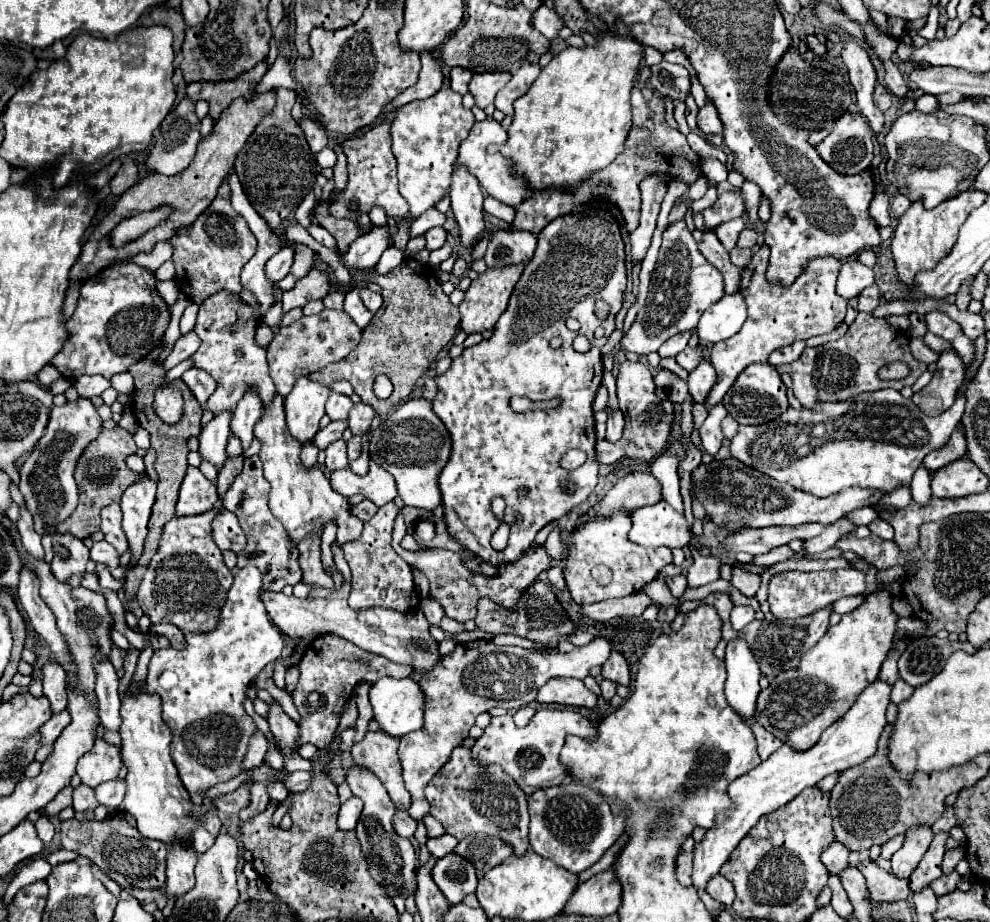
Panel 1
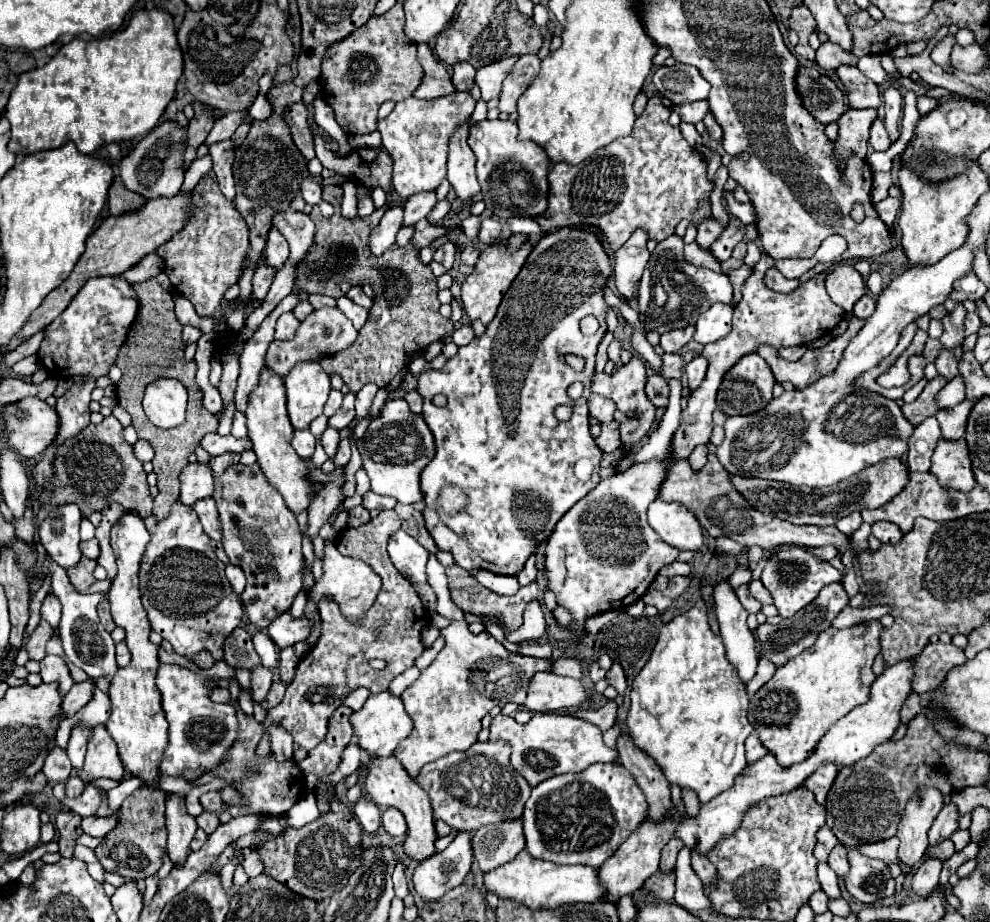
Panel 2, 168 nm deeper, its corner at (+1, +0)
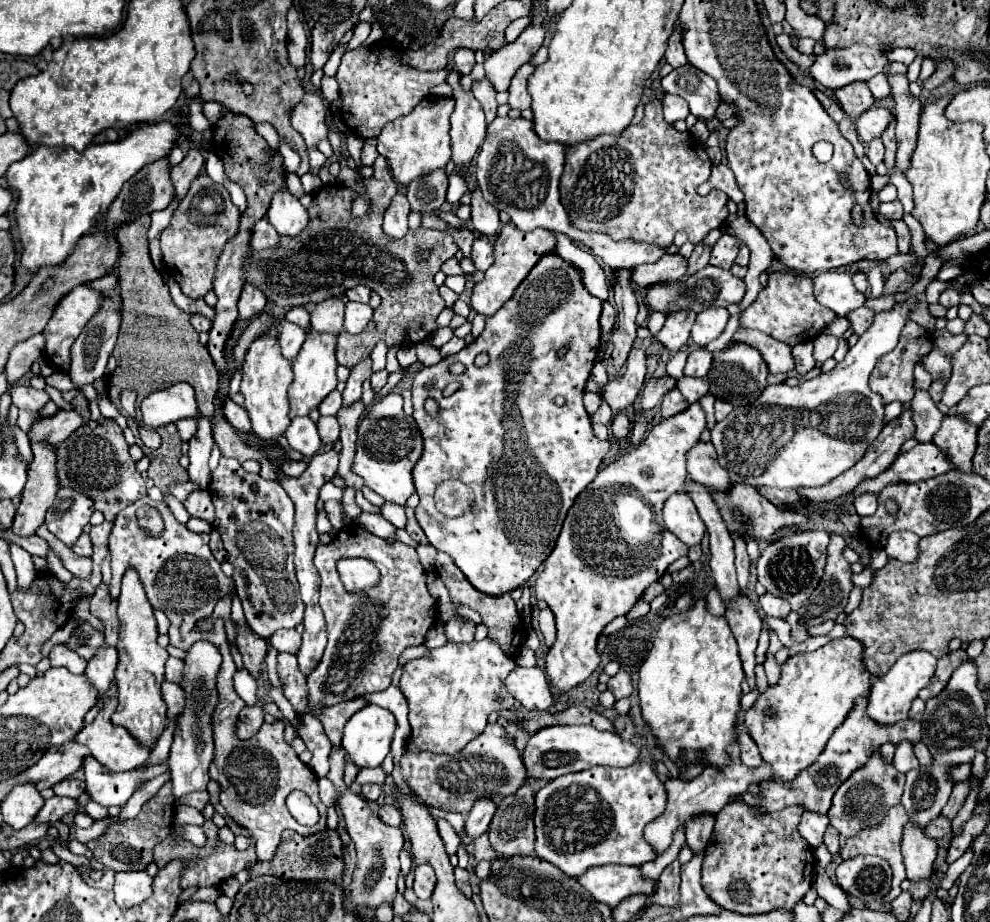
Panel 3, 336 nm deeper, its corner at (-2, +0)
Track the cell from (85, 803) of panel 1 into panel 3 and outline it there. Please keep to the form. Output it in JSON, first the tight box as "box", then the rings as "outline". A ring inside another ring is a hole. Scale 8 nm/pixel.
{"box":[53,778,85,798],"outline":[[[65,778],[65,780],[57,782],[57,784],[53,786],[53,790],[55,790],[57,796],[79,798],[79,796],[83,794],[83,790],[85,790],[85,784],[83,784],[81,780],[77,780],[77,778]]]}

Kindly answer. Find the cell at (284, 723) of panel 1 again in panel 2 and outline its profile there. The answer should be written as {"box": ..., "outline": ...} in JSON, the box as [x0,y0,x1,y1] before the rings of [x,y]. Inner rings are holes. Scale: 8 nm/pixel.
{"box":[252,666,272,704],"outline":[[[258,666],[252,670],[252,696],[256,702],[264,704],[270,692],[270,684],[272,684],[272,672],[266,670],[264,666]]]}

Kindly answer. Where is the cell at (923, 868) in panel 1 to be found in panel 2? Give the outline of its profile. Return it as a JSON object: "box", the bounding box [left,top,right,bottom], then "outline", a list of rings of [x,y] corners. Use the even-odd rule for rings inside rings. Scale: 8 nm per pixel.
{"box":[928,804,958,848],"outline":[[[950,804],[950,806],[940,810],[940,814],[936,816],[936,820],[934,820],[934,824],[928,832],[930,848],[948,840],[956,830],[958,830],[958,810],[956,810],[954,804]]]}

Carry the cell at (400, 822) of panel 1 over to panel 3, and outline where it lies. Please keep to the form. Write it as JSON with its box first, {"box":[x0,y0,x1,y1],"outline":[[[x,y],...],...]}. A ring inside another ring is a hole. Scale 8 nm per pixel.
{"box":[379,804,401,826],"outline":[[[383,804],[383,806],[379,808],[379,818],[381,818],[385,824],[389,824],[389,826],[401,824],[401,812],[399,812],[399,808],[393,806],[393,804]]]}

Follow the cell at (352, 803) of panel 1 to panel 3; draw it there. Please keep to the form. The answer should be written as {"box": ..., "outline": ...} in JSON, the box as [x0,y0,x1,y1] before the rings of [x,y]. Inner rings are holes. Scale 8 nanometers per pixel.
{"box":[361,784,381,802],"outline":[[[363,784],[361,786],[361,796],[365,800],[369,800],[369,802],[377,802],[379,796],[381,796],[381,786],[377,786],[377,784]]]}

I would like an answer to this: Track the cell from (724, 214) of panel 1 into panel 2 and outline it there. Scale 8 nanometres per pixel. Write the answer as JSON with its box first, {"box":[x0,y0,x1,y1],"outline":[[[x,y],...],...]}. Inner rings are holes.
{"box":[696,216,724,248],"outline":[[[710,216],[710,218],[706,218],[706,220],[702,220],[702,222],[698,224],[696,242],[698,242],[702,248],[710,248],[710,244],[720,236],[722,230],[724,230],[724,224],[722,224],[718,218]]]}

